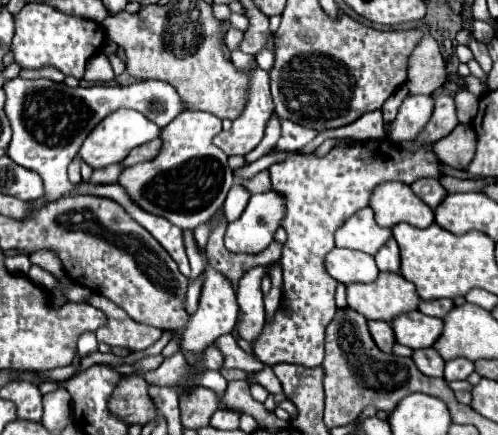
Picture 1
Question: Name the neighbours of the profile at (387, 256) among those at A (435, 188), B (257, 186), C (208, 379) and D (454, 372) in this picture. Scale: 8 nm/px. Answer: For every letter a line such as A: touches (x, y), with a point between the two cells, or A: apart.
A: apart
B: apart
C: apart
D: apart

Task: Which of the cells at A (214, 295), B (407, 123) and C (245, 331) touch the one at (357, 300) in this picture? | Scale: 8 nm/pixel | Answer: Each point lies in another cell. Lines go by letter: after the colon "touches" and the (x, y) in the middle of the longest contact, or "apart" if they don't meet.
A: apart
B: apart
C: apart

